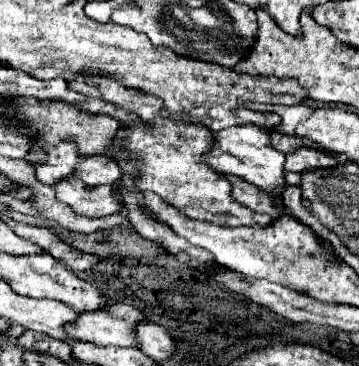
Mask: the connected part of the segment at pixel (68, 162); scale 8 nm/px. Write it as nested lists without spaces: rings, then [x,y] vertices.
[[[43,144],[45,150],[49,152],[49,162],[45,166],[41,166],[35,176],[43,182],[43,184],[53,184],[57,182],[61,176],[69,176],[75,172],[77,164],[81,160],[85,160],[85,156],[81,156],[77,152],[75,146],[71,144]]]

